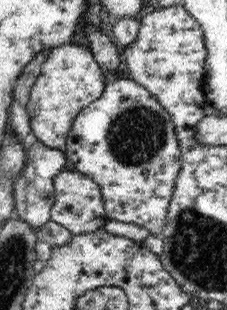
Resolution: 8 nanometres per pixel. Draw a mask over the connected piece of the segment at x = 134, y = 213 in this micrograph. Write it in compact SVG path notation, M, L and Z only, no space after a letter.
M124 75L118 77L114 82L108 83L104 89L104 95L97 101L94 101L88 108L85 108L78 116L75 117L72 127L69 129L68 138L65 139L67 159L74 163L80 174L88 177L88 179L96 182L100 188L100 198L104 205L105 216L108 220L122 221L122 223L135 223L140 227L145 227L152 235L160 235L166 225L166 217L168 214L169 204L172 197L174 185L176 185L176 175L180 169L180 145L175 133L175 127L172 118L164 107L144 88L130 80Z

